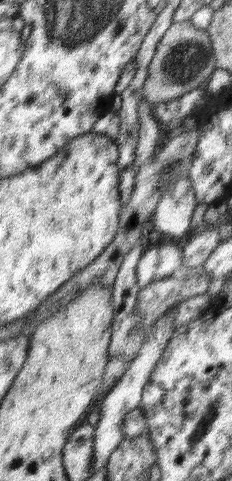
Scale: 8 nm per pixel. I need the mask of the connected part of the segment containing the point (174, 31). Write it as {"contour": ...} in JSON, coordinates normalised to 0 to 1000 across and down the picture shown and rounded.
{"contour":[[[819,42],[741,48],[668,98],[625,164],[621,204],[655,218],[737,210],[879,181],[931,148],[914,91],[892,62],[849,60]]]}

